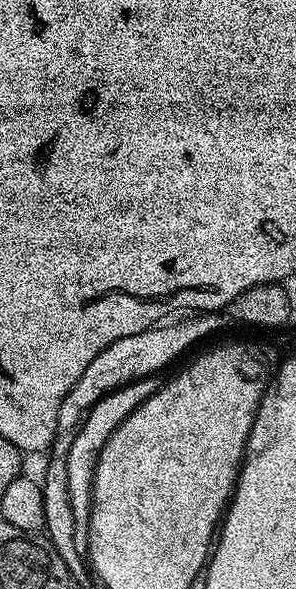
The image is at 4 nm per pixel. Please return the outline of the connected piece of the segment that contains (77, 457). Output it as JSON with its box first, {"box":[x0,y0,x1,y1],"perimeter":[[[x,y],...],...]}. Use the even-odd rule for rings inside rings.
{"box":[67,376,164,507],"perimeter":[[[149,376],[142,379],[145,383],[153,383],[153,387],[145,387],[141,391],[141,379],[129,383],[125,387],[114,388],[87,411],[75,431],[75,440],[71,443],[71,450],[67,457],[67,489],[70,490],[71,507],[92,507],[93,483],[97,473],[98,458],[105,448],[111,433],[121,424],[130,412],[138,407],[149,396],[160,389],[164,380],[160,376]]]}

